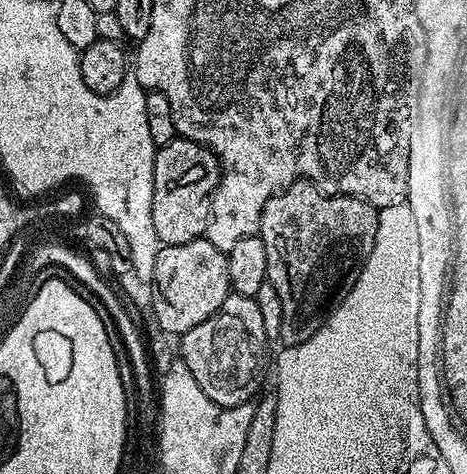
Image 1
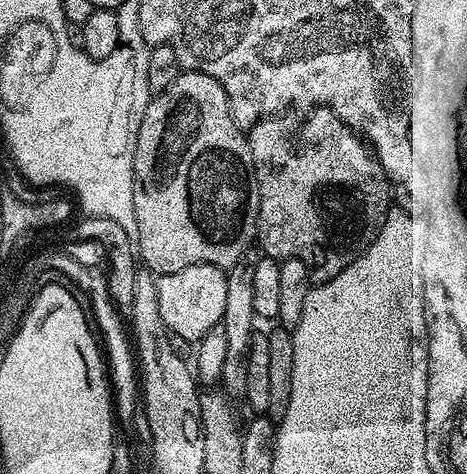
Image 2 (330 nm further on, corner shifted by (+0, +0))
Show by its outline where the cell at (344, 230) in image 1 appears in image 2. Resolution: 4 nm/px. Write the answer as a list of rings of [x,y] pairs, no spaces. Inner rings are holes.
[[[316,106],[299,120],[296,114],[277,114],[274,116],[265,116],[259,120],[257,124],[247,129],[248,149],[252,152],[252,170],[256,173],[256,189],[258,190],[258,198],[260,205],[258,206],[258,218],[256,219],[256,239],[255,243],[260,244],[260,252],[263,255],[271,256],[274,260],[289,260],[290,258],[298,258],[302,262],[306,262],[308,267],[308,275],[313,281],[323,282],[334,278],[342,270],[346,270],[346,266],[350,266],[350,262],[357,260],[359,256],[366,251],[374,242],[374,238],[380,233],[380,228],[384,225],[384,219],[388,216],[390,205],[388,205],[388,188],[390,189],[390,181],[388,173],[376,161],[375,155],[367,143],[353,130],[346,122],[342,122],[342,118],[338,118],[338,114],[334,114],[334,110],[323,106]]]

